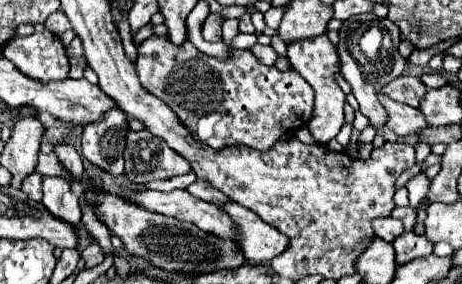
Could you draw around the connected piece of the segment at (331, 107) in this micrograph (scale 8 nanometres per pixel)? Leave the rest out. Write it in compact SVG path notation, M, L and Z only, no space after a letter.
M319 35L315 39L305 39L301 43L291 43L287 47L289 51L289 59L295 71L301 73L301 77L313 87L315 91L315 109L313 109L313 117L307 123L311 135L315 137L317 143L327 145L331 139L335 139L335 135L341 131L345 119L343 119L343 105L345 105L345 93L341 91L341 87L335 81L335 75L339 73L339 53L337 47L329 41L327 35Z

